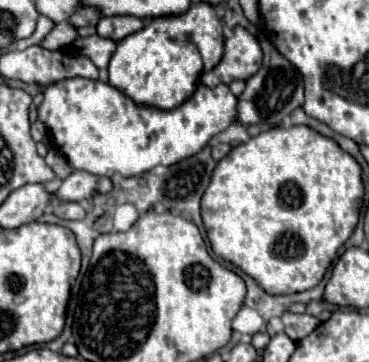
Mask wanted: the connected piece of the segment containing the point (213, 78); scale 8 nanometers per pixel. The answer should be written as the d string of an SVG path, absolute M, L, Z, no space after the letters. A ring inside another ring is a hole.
M236 26L232 36L224 40L224 54L218 66L202 76L208 88L218 84L230 84L232 80L248 80L260 70L262 48L246 28Z

